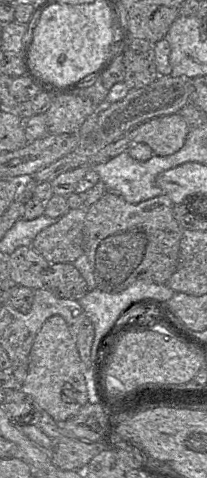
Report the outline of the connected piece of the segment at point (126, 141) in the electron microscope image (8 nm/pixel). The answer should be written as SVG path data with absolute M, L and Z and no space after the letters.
M179 113L158 117L144 122L132 129L119 140L107 145L89 159L88 165L94 167L103 164L128 151L136 143L145 143L153 150L154 155L170 156L179 151L185 144L190 128Z

